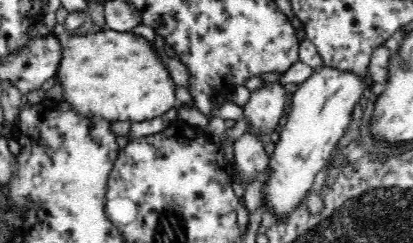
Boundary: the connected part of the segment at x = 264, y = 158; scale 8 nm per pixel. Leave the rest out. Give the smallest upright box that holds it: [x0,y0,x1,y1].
[232,131,269,184]

